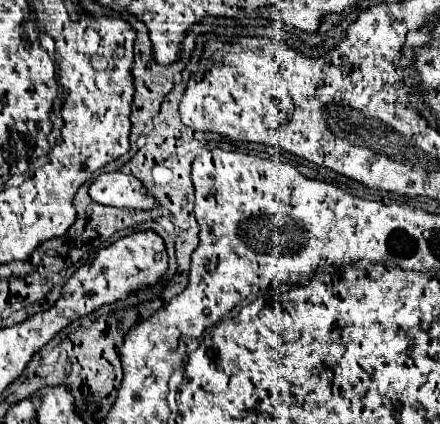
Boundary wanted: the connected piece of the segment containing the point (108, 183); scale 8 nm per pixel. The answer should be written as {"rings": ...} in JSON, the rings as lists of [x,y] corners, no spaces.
{"rings":[[[121,171],[101,173],[89,185],[89,197],[99,205],[111,205],[111,207],[141,209],[141,211],[159,207],[159,201],[145,189],[141,179],[125,175]]]}

